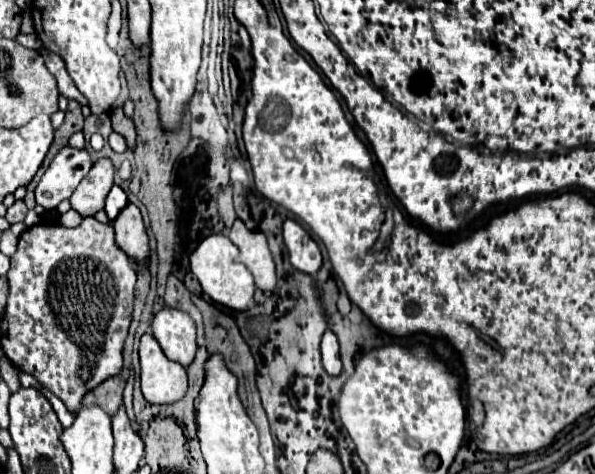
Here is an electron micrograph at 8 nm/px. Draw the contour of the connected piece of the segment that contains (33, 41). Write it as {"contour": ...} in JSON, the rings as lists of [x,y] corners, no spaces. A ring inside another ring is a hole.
{"contour":[[[36,33],[29,34],[29,35],[22,35],[19,34],[16,37],[16,40],[23,46],[40,51],[43,48],[42,41],[38,38]]]}

